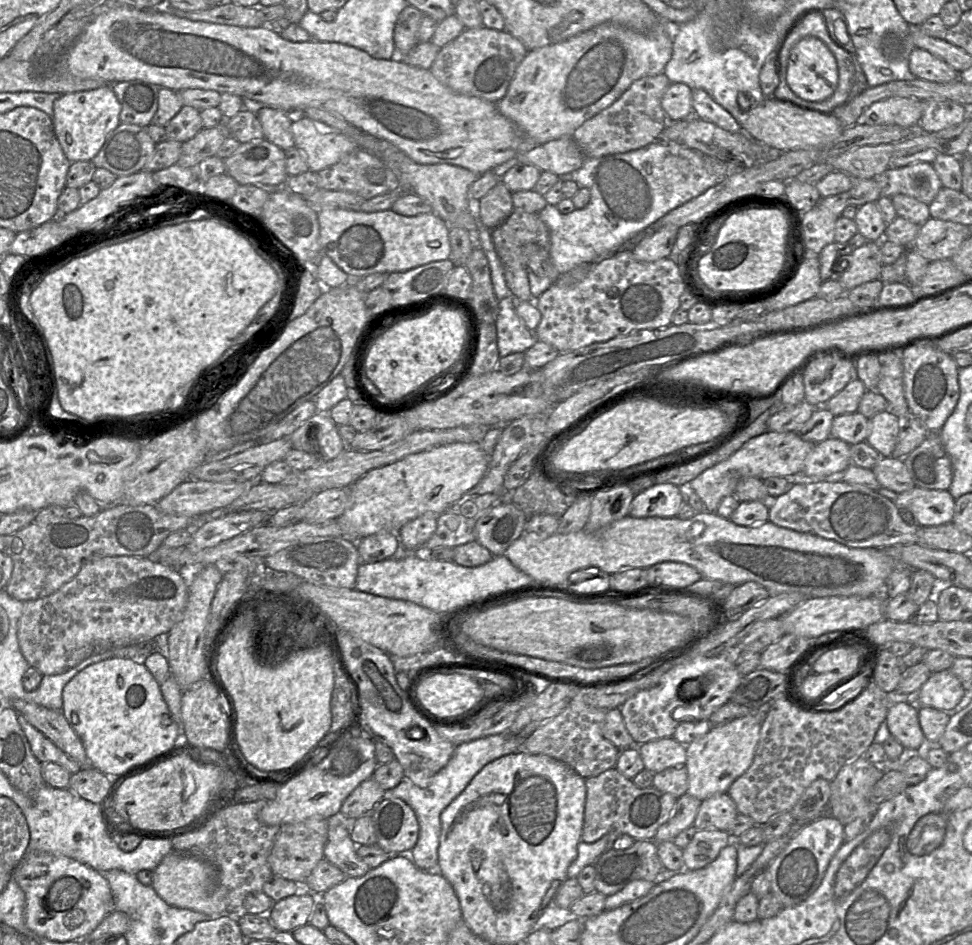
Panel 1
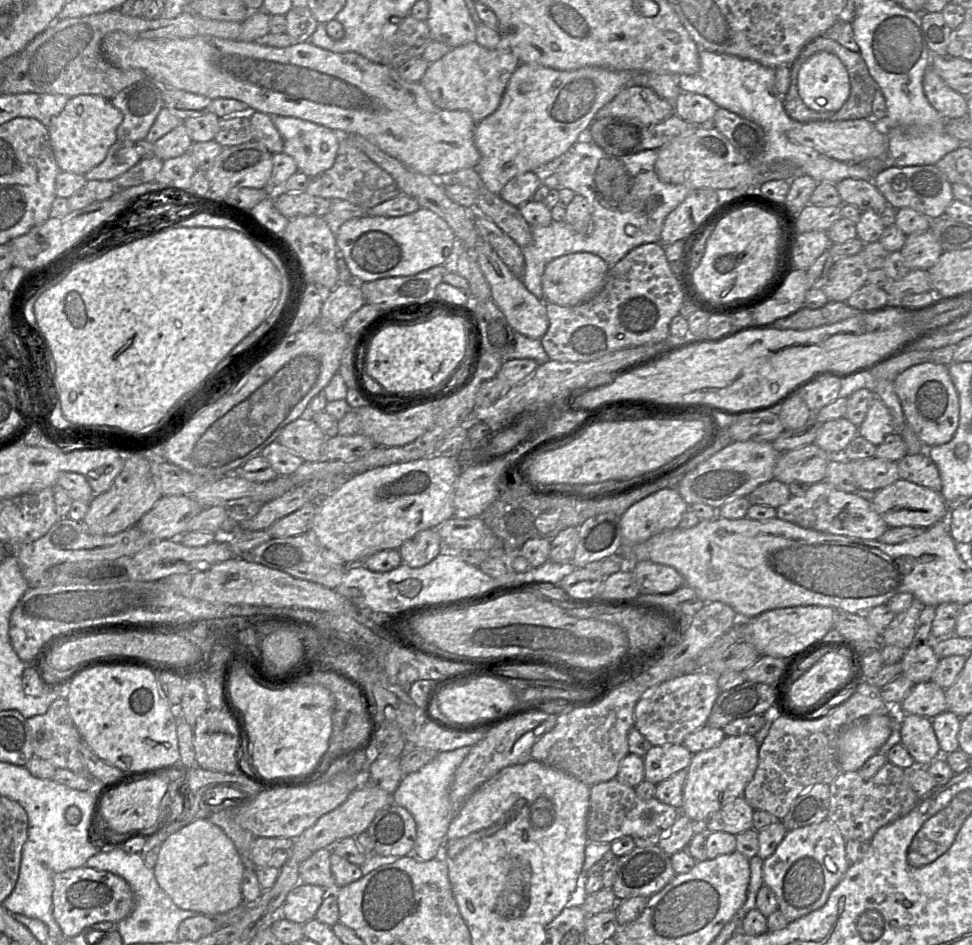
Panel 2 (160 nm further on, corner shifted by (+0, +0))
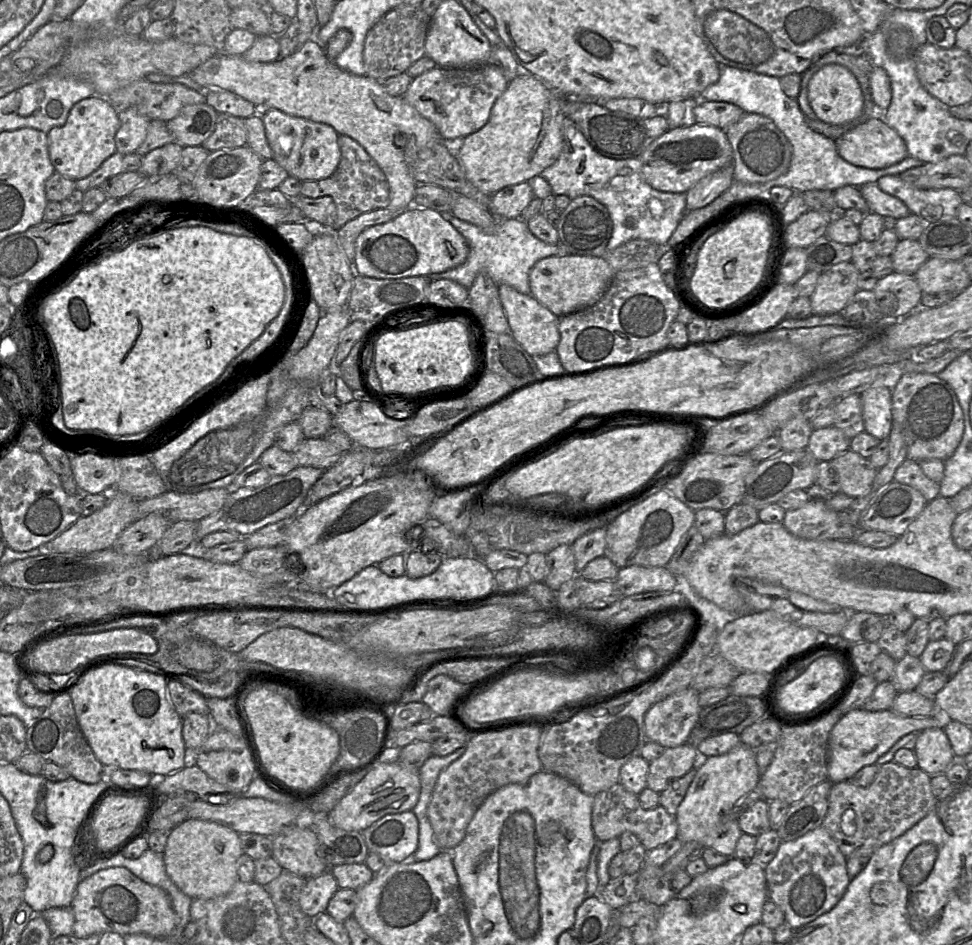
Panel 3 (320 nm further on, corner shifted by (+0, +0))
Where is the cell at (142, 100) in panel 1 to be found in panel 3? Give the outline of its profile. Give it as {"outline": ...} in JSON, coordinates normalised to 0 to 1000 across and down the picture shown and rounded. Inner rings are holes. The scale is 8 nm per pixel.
{"outline":[[[134,113],[122,120],[123,135],[118,144],[119,160],[126,164],[138,162],[148,150],[154,126]]]}

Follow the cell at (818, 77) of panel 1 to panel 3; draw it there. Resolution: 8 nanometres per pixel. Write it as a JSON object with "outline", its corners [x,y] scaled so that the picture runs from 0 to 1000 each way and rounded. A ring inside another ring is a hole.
{"outline":[[[855,67],[848,69],[831,88],[831,106],[840,123],[853,131],[868,131],[883,125],[889,112],[888,99],[879,78],[870,71]]]}

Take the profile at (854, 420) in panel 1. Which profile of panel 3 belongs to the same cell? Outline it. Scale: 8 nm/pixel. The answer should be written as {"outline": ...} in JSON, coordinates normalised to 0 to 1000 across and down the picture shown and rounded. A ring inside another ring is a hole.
{"outline":[[[859,451],[836,454],[830,475],[842,488],[855,488],[873,475],[874,465]]]}

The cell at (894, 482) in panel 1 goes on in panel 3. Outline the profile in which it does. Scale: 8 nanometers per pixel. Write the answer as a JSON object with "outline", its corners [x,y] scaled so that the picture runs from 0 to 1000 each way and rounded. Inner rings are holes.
{"outline":[[[872,475],[854,490],[862,503],[865,522],[881,528],[896,520],[903,497],[894,486]]]}

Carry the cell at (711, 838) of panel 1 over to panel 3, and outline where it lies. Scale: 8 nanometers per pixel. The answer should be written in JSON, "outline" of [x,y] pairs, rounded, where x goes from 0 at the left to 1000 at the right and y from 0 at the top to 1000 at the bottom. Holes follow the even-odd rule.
{"outline":[[[761,787],[750,796],[727,801],[712,825],[695,859],[697,887],[702,892],[717,890],[724,897],[755,907],[757,893],[764,881],[758,866],[750,866],[750,858],[763,843],[778,835],[782,823],[777,793]]]}

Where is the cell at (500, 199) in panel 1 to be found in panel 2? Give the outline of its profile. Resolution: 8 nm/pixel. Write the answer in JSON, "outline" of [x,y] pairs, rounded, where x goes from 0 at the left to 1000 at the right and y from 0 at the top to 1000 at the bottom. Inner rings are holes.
{"outline":[[[535,67],[524,83],[511,115],[489,133],[488,151],[495,166],[488,178],[500,199],[513,205],[528,187],[557,181],[559,175],[597,148],[613,120],[646,90],[667,92],[691,108],[701,97],[697,80],[688,78],[636,75],[616,70],[576,75]]]}

